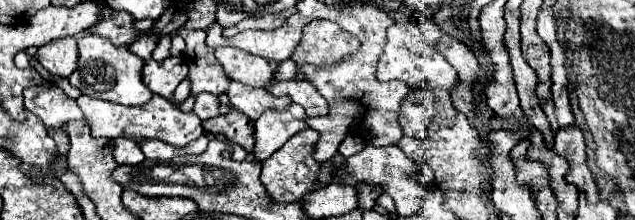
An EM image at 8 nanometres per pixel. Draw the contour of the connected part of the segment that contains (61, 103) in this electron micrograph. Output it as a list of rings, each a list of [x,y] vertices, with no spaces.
[[[33,85],[33,87],[27,87],[23,93],[25,93],[25,107],[43,121],[47,133],[57,143],[59,161],[55,163],[55,171],[63,173],[65,167],[67,167],[65,153],[69,149],[69,145],[67,145],[69,139],[67,139],[67,133],[59,127],[65,121],[81,119],[83,111],[79,109],[79,105],[75,105],[75,99],[69,99],[65,95],[65,91],[59,89],[59,87]]]

